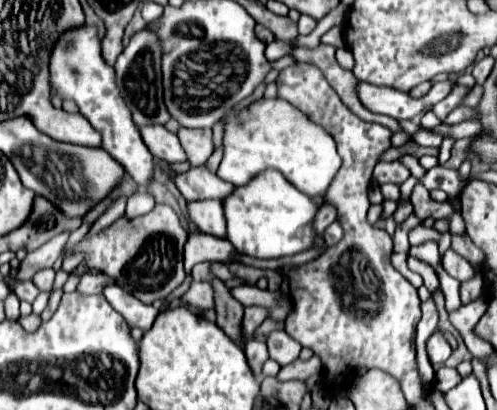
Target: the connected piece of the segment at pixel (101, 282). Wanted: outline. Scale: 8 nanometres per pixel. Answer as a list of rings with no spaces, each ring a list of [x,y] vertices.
[[[81,274],[81,282],[79,282],[79,292],[81,294],[101,294],[105,286],[115,284],[113,278],[109,278],[107,274]]]

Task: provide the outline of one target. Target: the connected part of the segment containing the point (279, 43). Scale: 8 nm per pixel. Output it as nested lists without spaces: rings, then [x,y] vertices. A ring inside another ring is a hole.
[[[273,40],[271,44],[267,44],[267,50],[265,50],[265,56],[267,56],[267,60],[269,62],[275,62],[275,60],[279,60],[279,58],[283,58],[283,56],[287,56],[287,52],[291,50],[291,46],[287,44],[287,42],[283,42],[283,40]]]

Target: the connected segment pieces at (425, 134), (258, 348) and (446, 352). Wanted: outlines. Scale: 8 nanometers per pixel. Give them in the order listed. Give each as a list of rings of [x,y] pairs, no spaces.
[[[423,126],[415,134],[415,142],[419,142],[419,146],[435,146],[435,148],[439,148],[441,146],[441,140],[443,140],[441,134],[431,132],[431,130],[423,128]]]
[[[255,338],[247,340],[245,356],[247,356],[247,364],[249,364],[249,368],[253,370],[255,378],[261,378],[261,366],[263,366],[265,360],[269,358],[265,342],[259,342],[259,340],[255,340]]]
[[[439,330],[427,340],[427,354],[429,354],[431,364],[443,364],[451,356],[451,352],[453,350],[451,350],[449,342],[445,340],[445,336]]]

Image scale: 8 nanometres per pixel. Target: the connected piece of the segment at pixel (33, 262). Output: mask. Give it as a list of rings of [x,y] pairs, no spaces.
[[[59,234],[59,236],[51,238],[47,244],[43,244],[39,250],[29,252],[29,254],[25,256],[25,260],[21,262],[19,272],[17,272],[15,278],[21,280],[21,282],[23,282],[23,280],[31,280],[37,270],[41,270],[41,268],[51,268],[53,262],[61,256],[61,250],[63,250],[67,238],[69,238],[69,234]]]

